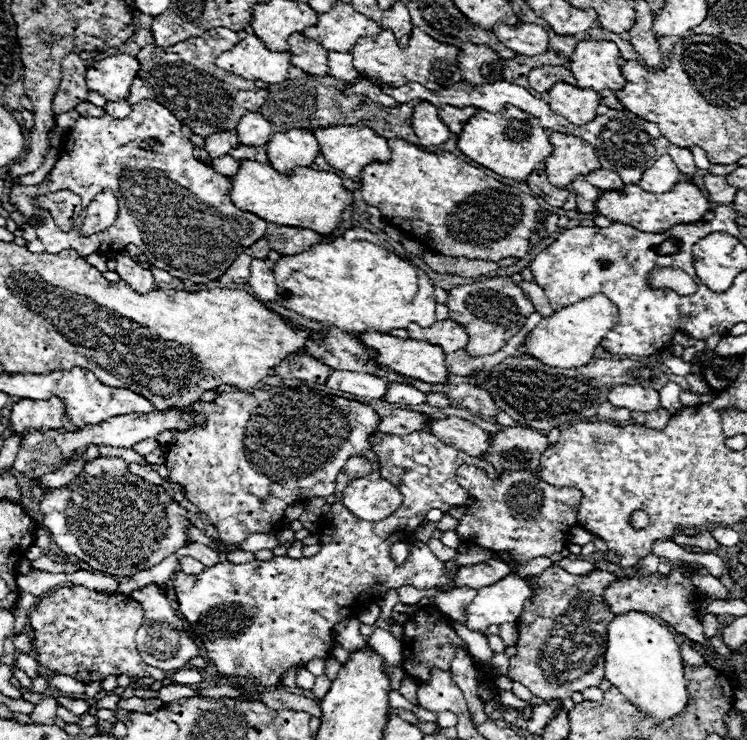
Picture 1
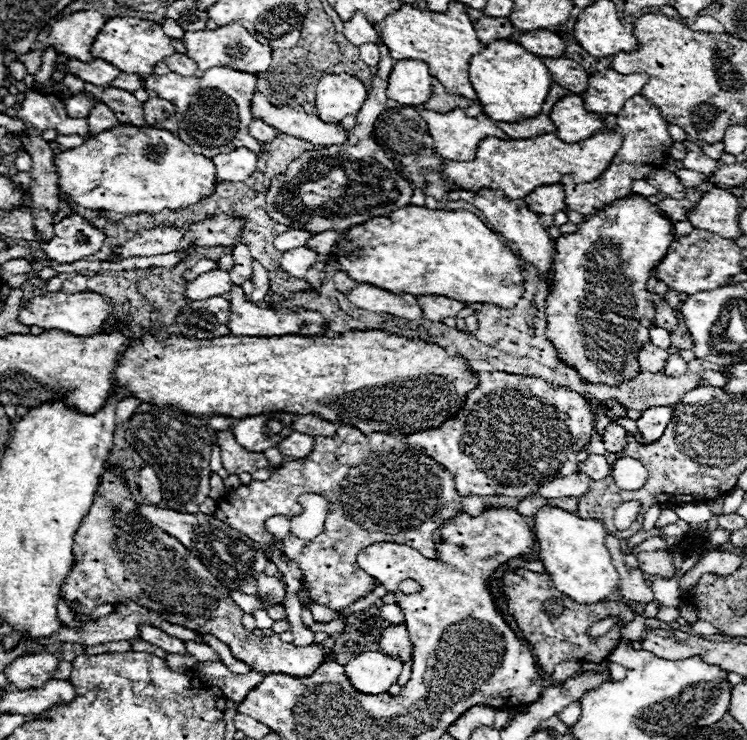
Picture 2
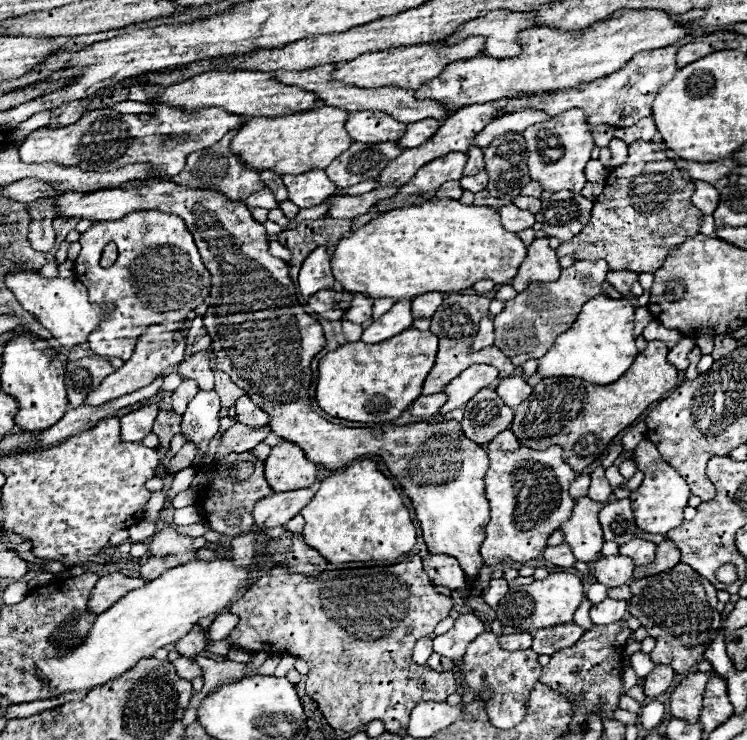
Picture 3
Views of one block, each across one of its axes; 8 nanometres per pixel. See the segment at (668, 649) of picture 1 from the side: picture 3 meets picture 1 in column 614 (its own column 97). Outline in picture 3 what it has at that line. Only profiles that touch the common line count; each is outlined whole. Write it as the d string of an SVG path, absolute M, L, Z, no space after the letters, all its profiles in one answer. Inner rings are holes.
M218 556L214 560L192 560L188 564L170 568L160 578L146 582L142 588L128 592L108 610L96 616L96 622L84 640L64 656L50 656L38 660L38 678L52 688L54 696L68 692L82 692L104 686L122 676L142 658L152 658L158 648L176 644L186 636L200 618L220 614L230 606L248 580L250 570L236 568L232 558Z

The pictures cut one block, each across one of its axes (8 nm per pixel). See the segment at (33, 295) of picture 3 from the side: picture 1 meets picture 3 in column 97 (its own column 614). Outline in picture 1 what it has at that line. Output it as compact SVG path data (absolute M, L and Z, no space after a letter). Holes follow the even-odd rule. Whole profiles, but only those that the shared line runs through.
M594 294L590 298L584 298L576 304L570 304L556 314L544 318L526 338L524 344L524 354L530 354L538 360L542 360L548 366L558 366L558 368L578 368L588 364L594 358L596 348L600 342L606 338L610 328L618 324L618 308L610 302L608 296L604 294Z

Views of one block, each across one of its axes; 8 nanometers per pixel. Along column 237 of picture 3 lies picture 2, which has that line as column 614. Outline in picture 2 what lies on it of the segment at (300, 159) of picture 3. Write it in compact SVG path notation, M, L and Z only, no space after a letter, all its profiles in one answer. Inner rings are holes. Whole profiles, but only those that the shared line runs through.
M598 132L588 140L566 144L556 134L542 134L526 140L500 140L500 138L484 138L478 144L476 158L472 162L442 162L442 180L450 184L450 192L468 190L478 194L482 188L498 188L506 192L506 200L526 198L528 192L534 192L538 186L560 184L562 176L572 174L576 184L596 180L610 164L614 154L618 152L622 138L612 132Z

